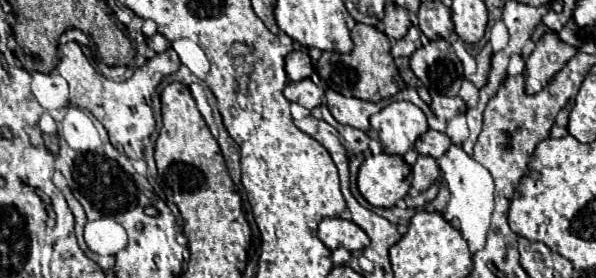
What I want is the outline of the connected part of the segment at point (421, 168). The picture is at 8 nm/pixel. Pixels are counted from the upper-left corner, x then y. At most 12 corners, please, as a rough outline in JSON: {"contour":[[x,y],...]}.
{"contour":[[418,156],[412,166],[412,186],[428,190],[440,178],[434,158]]}

